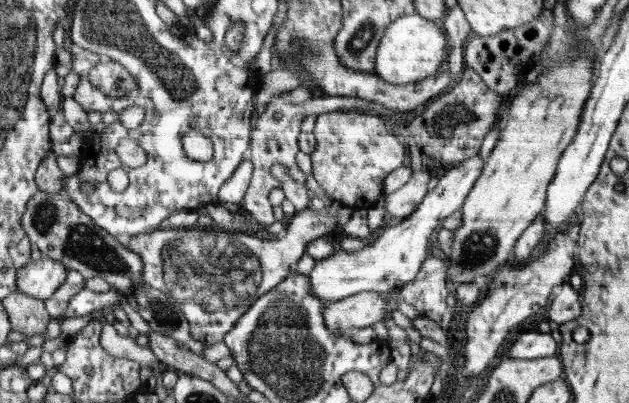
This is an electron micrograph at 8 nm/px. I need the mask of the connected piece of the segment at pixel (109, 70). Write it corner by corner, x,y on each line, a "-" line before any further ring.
101,57
86,77
106,97
122,98
138,88
132,73
122,63
110,58

